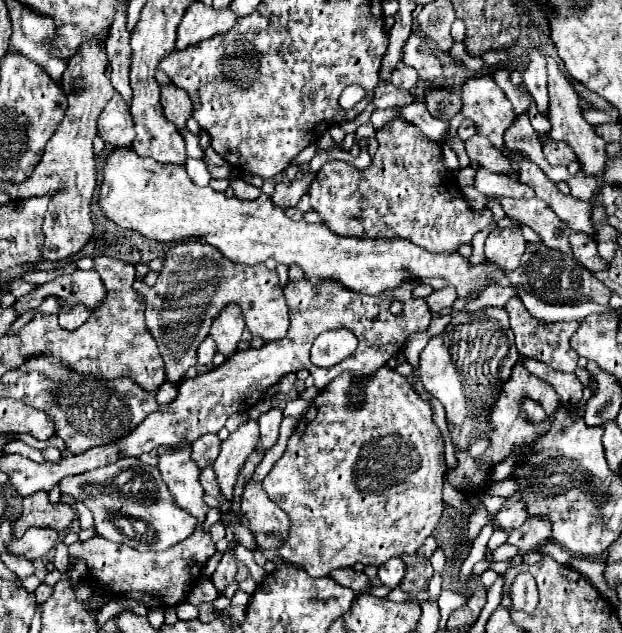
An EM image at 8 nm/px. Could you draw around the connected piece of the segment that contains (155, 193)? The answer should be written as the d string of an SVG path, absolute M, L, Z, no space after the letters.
M114 149L104 159L104 173L102 173L98 205L104 211L104 215L110 221L114 221L118 227L138 231L140 235L144 235L152 241L178 243L184 239L206 239L206 243L214 245L224 257L228 257L234 263L256 265L256 263L264 263L266 259L272 257L284 265L300 265L310 283L334 279L352 291L368 293L368 295L378 295L384 289L398 287L402 277L406 277L408 273L414 273L420 279L420 283L430 285L434 289L442 289L444 285L452 285L452 287L456 287L458 297L466 297L470 293L482 293L490 283L494 283L488 277L488 265L484 265L484 263L470 265L458 253L452 253L452 255L430 253L430 251L426 251L414 243L408 243L404 239L342 237L342 235L332 233L324 225L314 225L314 223L306 223L306 221L292 221L266 195L260 195L258 199L250 201L250 199L238 199L238 197L228 197L224 193L216 193L212 187L198 187L190 181L190 177L186 175L186 169L182 165L164 165L164 163L152 161L148 157L140 157L140 155L132 153L132 149Z

